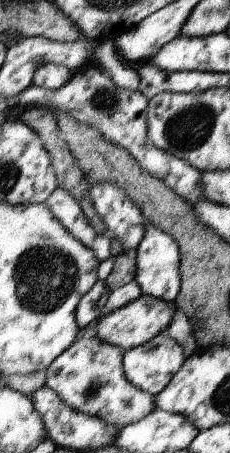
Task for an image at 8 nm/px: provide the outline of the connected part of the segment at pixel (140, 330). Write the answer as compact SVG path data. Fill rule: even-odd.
M141 295L123 308L113 310L113 312L105 314L103 318L99 318L95 324L94 336L97 336L105 344L115 344L126 351L151 342L155 336L161 334L163 330L167 330L176 310L175 301L167 302L167 300L159 300L149 295Z

